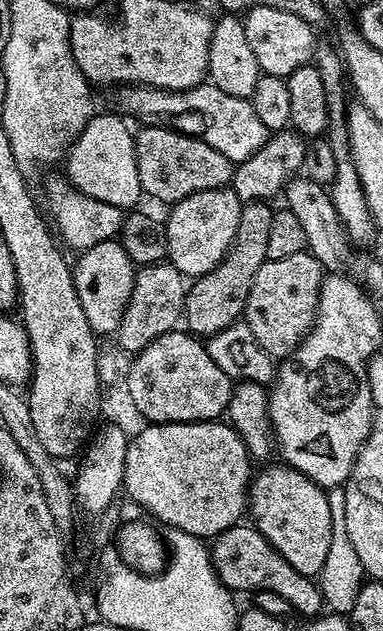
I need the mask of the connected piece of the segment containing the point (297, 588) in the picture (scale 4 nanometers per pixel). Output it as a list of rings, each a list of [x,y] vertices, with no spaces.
[[[239,523],[228,527],[228,531],[213,538],[209,551],[216,575],[235,594],[272,591],[287,601],[291,610],[299,609],[302,613],[308,612],[310,605],[319,604],[317,584],[311,578],[300,575],[300,571],[296,571],[296,567],[292,567],[292,563],[288,563],[288,559],[284,559],[284,555],[280,555],[280,551],[276,551],[276,547],[272,547],[272,543],[268,543],[268,539],[264,539],[253,524]]]

